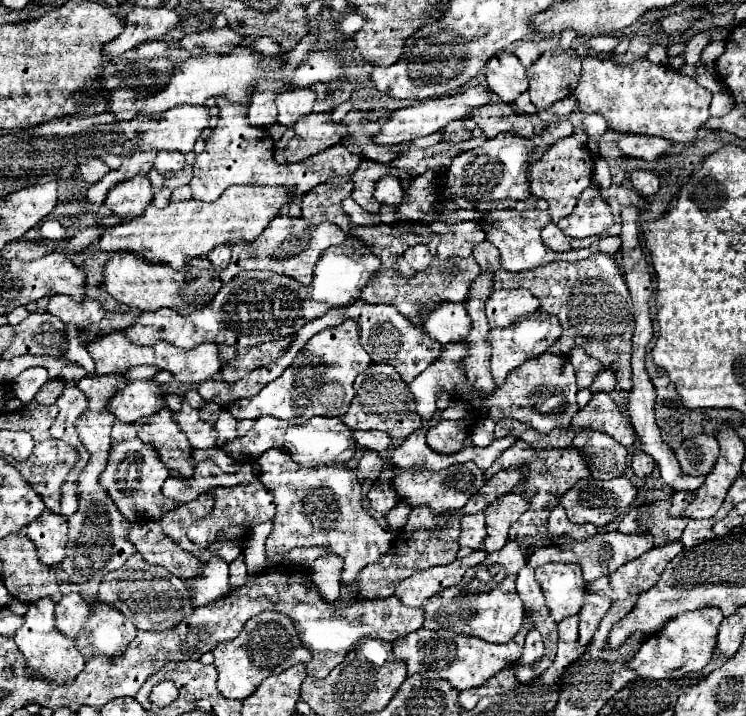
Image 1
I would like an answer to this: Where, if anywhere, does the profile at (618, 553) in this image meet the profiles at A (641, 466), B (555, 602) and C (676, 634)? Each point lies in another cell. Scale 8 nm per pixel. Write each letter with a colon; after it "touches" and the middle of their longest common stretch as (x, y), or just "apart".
A: apart
B: touches (565, 563)
C: apart

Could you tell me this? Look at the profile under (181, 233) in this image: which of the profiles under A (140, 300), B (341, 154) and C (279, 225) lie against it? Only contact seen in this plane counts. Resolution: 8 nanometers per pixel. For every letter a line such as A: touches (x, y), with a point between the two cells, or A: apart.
A: touches (156, 263)
B: touches (244, 185)
C: touches (258, 235)

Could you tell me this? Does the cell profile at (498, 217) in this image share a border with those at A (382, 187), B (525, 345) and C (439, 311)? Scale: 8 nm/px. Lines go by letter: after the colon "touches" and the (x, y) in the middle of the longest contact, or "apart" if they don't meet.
A: apart
B: apart
C: apart

